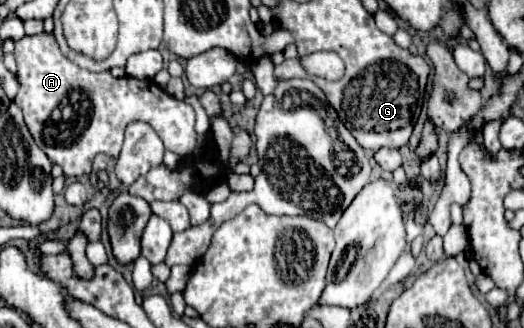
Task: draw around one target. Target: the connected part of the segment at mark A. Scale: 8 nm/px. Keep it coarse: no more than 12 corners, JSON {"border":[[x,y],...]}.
{"border":[[54,35],[16,41],[18,95],[68,177],[120,155],[130,121],[194,153],[194,109],[154,81],[68,61]]}

